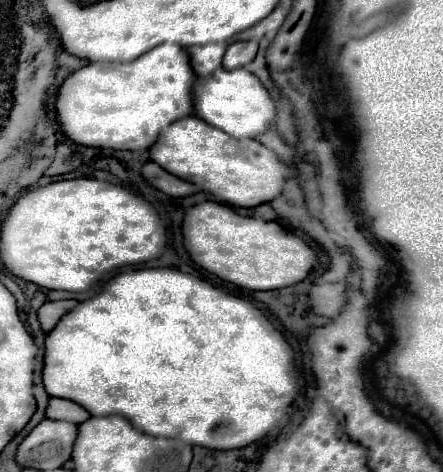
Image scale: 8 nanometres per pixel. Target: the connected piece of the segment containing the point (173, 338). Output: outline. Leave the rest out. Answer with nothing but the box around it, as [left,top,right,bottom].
[42,268,296,450]

